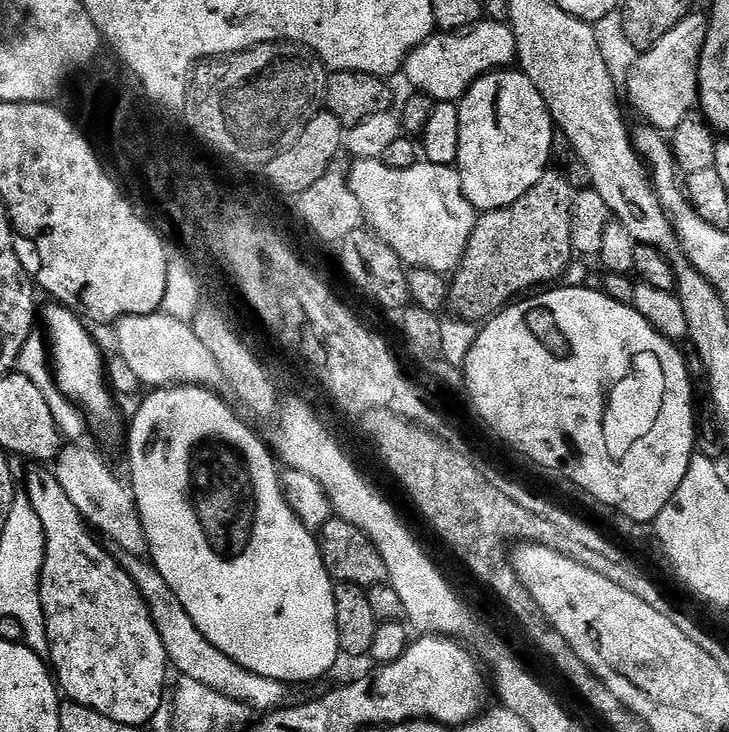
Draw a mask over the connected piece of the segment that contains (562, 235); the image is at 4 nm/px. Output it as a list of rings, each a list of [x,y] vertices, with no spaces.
[[[549,170],[542,174],[542,178],[529,192],[518,198],[518,202],[493,212],[485,212],[477,219],[476,229],[472,232],[463,262],[450,280],[450,308],[451,311],[456,311],[453,313],[459,319],[471,322],[487,321],[513,303],[519,297],[516,296],[519,292],[531,293],[541,286],[559,281],[565,275],[569,264],[574,260],[570,238],[573,195],[574,187],[572,188],[571,182],[562,173]]]

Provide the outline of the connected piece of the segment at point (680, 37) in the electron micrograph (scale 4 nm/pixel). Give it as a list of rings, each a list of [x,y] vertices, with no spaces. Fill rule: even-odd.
[[[693,10],[688,13],[666,38],[662,38],[653,47],[641,51],[640,56],[632,64],[632,69],[628,72],[628,100],[645,116],[647,123],[655,128],[661,134],[675,133],[678,122],[682,118],[693,115],[694,109],[698,104],[700,95],[700,59],[702,58],[702,48],[706,46],[706,36],[708,34],[709,17],[704,16],[699,10]]]

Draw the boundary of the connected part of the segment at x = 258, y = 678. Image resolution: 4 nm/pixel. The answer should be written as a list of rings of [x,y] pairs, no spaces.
[[[151,563],[133,564],[136,565],[131,565],[132,577],[150,610],[154,626],[162,638],[162,646],[166,646],[169,665],[175,671],[177,668],[180,676],[194,678],[194,682],[202,682],[202,686],[210,686],[210,690],[218,690],[218,694],[237,700],[250,710],[256,711],[257,708],[260,714],[275,713],[281,707],[279,704],[287,698],[290,692],[289,685],[274,678],[262,678],[262,674],[254,674],[238,666],[238,662],[234,662],[222,650],[218,650],[218,646],[214,646],[204,637],[202,630],[194,626],[194,618],[186,614],[186,606],[178,602],[174,590],[166,586],[166,578],[162,578],[162,574],[158,574],[158,570],[152,567]]]

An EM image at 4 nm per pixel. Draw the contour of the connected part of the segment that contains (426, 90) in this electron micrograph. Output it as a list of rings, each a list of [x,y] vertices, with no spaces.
[[[485,19],[483,22],[475,25],[471,30],[461,31],[459,34],[433,34],[429,36],[425,44],[420,44],[417,46],[412,53],[408,56],[408,59],[404,62],[404,67],[402,69],[403,75],[408,75],[408,80],[413,84],[415,91],[417,93],[429,96],[434,102],[459,102],[461,98],[468,93],[468,88],[473,84],[475,80],[480,76],[486,76],[489,72],[494,72],[497,70],[504,70],[509,67],[508,63],[513,63],[516,60],[516,43],[514,42],[514,34],[512,33],[511,27],[507,23],[501,22],[499,20],[489,20]]]

